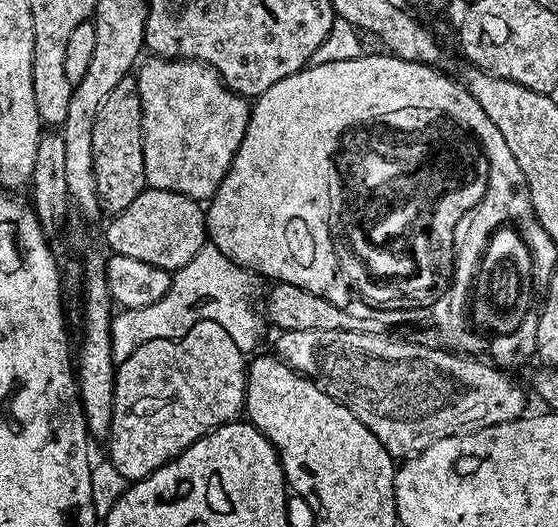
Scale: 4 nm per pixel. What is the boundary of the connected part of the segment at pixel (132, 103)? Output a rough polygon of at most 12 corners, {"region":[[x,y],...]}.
{"region":[[137,80],[107,93],[91,129],[102,212],[147,187]]}

